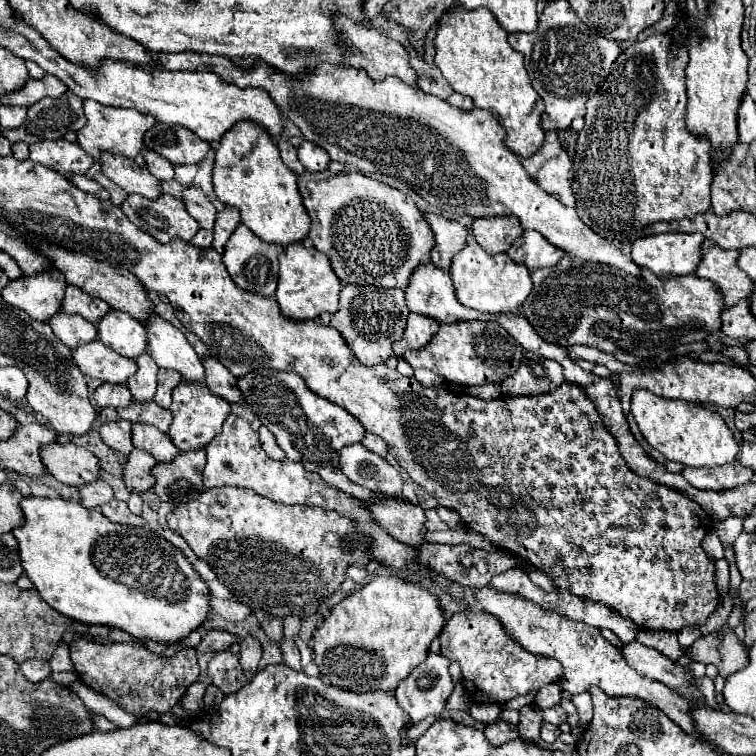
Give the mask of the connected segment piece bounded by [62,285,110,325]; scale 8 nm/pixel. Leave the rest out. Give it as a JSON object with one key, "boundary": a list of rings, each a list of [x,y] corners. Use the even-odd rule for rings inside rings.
{"boundary":[[[68,285],[64,299],[62,299],[62,311],[66,311],[68,315],[82,315],[84,319],[88,319],[90,323],[98,323],[108,311],[110,305],[106,305],[102,299],[98,297],[90,297],[88,293],[84,293],[82,289]]]}

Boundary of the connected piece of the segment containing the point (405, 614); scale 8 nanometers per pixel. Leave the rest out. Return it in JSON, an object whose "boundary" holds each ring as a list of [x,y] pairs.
{"boundary":[[[376,575],[368,585],[334,605],[328,619],[314,631],[314,661],[326,685],[358,693],[394,693],[398,681],[426,659],[428,647],[440,635],[444,623],[438,595],[420,583]]]}

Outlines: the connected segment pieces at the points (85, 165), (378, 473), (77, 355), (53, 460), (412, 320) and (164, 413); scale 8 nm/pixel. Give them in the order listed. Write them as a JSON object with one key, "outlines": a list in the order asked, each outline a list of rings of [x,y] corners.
{"outlines":[[[[66,139],[54,141],[38,141],[30,145],[30,159],[38,161],[58,173],[86,173],[94,159],[90,153],[82,151],[78,143],[70,143]]],[[[354,443],[342,449],[340,465],[350,481],[366,489],[380,491],[384,495],[394,495],[394,497],[400,495],[402,479],[398,471],[386,459],[368,451],[362,443]]],[[[98,339],[72,349],[72,361],[84,375],[106,383],[126,383],[136,373],[134,359],[114,353]]],[[[70,441],[56,443],[42,449],[42,461],[58,481],[66,485],[84,485],[96,481],[102,473],[100,459],[88,449],[78,447]]],[[[410,313],[402,341],[394,343],[394,355],[400,359],[406,349],[422,349],[438,331],[440,323],[432,317],[422,317],[420,313]]],[[[132,403],[130,407],[134,407],[134,413],[140,413],[138,417],[138,421],[142,423],[150,423],[150,425],[154,425],[154,427],[158,427],[160,431],[164,431],[164,433],[168,433],[168,427],[170,427],[170,423],[172,423],[172,413],[170,413],[170,409],[162,409],[160,405],[138,405],[138,403]]]]}

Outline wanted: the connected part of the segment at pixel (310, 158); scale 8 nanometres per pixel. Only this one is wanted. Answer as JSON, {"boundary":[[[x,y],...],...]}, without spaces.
{"boundary":[[[302,141],[302,145],[298,147],[298,159],[308,171],[326,171],[328,163],[332,161],[324,149],[318,149],[318,145],[310,141]]]}

